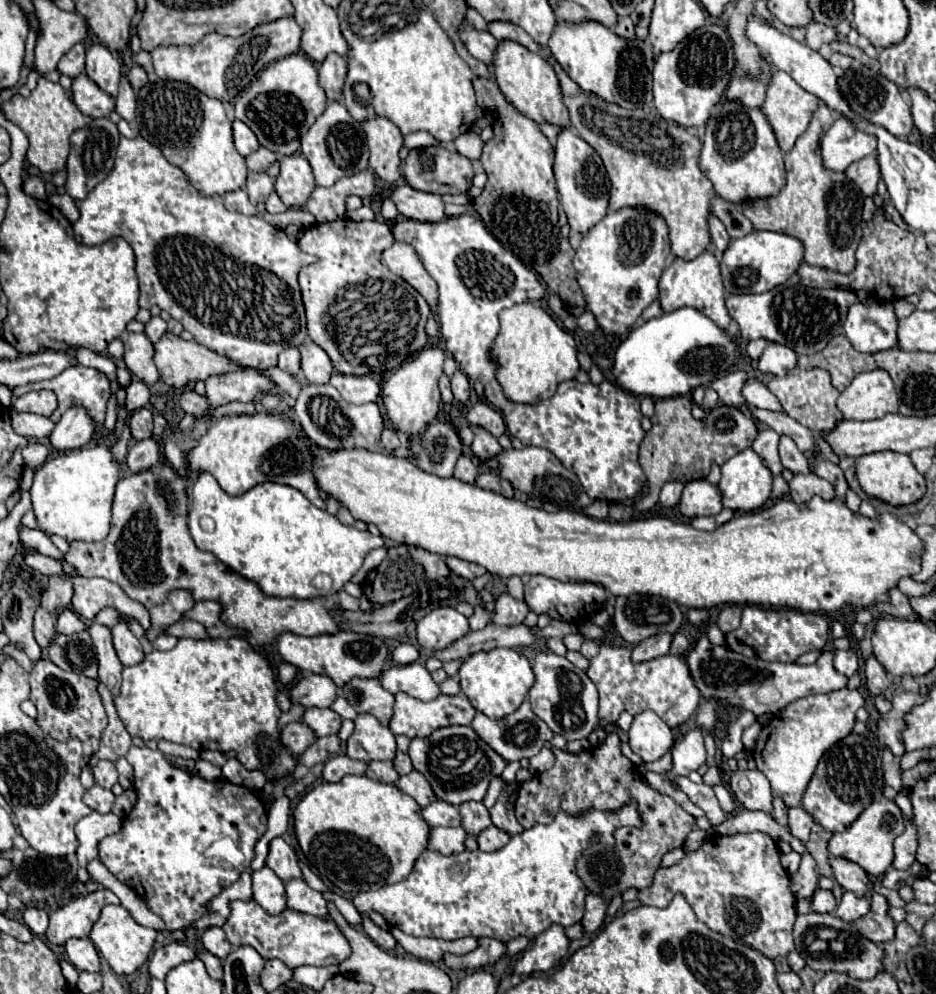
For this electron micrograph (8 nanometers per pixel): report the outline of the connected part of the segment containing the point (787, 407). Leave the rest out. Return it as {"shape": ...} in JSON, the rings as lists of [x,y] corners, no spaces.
{"shape":[[[792,369],[786,377],[776,377],[772,375],[768,379],[768,389],[780,399],[780,405],[784,409],[784,413],[796,421],[800,421],[802,425],[806,425],[812,431],[822,431],[822,433],[830,433],[838,421],[844,419],[844,415],[838,411],[836,407],[836,399],[840,395],[838,389],[832,387],[830,383],[830,373],[826,369]]]}

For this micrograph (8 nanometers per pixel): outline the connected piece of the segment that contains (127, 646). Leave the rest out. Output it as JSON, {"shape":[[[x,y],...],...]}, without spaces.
{"shape":[[[124,623],[114,625],[112,635],[114,635],[114,649],[116,649],[118,659],[122,661],[122,665],[126,665],[126,667],[138,665],[144,659],[142,645],[134,637],[134,633],[128,629],[128,625],[124,625]]]}

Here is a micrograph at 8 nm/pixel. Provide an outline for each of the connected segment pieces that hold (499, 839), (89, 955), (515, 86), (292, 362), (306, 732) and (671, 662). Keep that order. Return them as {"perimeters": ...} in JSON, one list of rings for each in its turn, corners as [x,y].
{"perimeters":[[[[490,825],[488,829],[484,829],[484,833],[478,835],[478,845],[482,851],[498,851],[508,841],[510,841],[510,835],[506,831],[498,829],[496,825]]],[[[68,939],[66,941],[66,955],[68,961],[78,969],[78,971],[90,971],[90,973],[100,973],[100,957],[96,949],[92,947],[90,939]]],[[[500,41],[498,49],[494,53],[492,65],[490,65],[496,83],[504,97],[526,117],[530,117],[536,123],[554,123],[558,127],[566,127],[570,123],[568,109],[562,103],[560,83],[554,73],[554,69],[542,59],[538,53],[532,53],[524,45],[516,41]]],[[[288,347],[280,353],[278,357],[278,367],[284,369],[286,373],[290,375],[298,375],[300,371],[300,353],[298,353],[298,347]]],[[[288,723],[282,729],[282,743],[296,755],[304,753],[318,737],[306,723]]],[[[602,645],[598,655],[590,661],[588,677],[600,693],[600,721],[602,725],[618,721],[622,711],[638,715],[652,709],[668,727],[678,727],[690,719],[700,703],[700,691],[690,675],[684,657],[664,655],[652,661],[634,663],[632,649],[624,645]]]]}

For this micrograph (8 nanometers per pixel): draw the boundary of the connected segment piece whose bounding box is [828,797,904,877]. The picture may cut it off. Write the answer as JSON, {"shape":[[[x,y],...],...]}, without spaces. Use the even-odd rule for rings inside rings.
{"shape":[[[882,797],[878,801],[872,801],[872,805],[868,805],[868,809],[864,809],[864,813],[860,813],[860,817],[852,821],[852,825],[848,825],[846,831],[834,833],[834,837],[828,843],[828,851],[832,855],[846,857],[858,863],[862,869],[866,869],[868,875],[880,877],[892,865],[894,859],[892,843],[902,831],[904,831],[904,819],[900,807],[894,801]]]}

